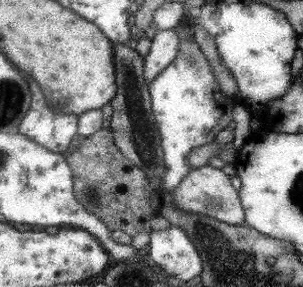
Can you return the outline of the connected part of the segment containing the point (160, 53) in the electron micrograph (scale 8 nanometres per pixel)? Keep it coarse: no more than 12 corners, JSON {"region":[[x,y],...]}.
{"region":[[175,29],[157,30],[144,58],[144,76],[153,82],[177,58]]}

